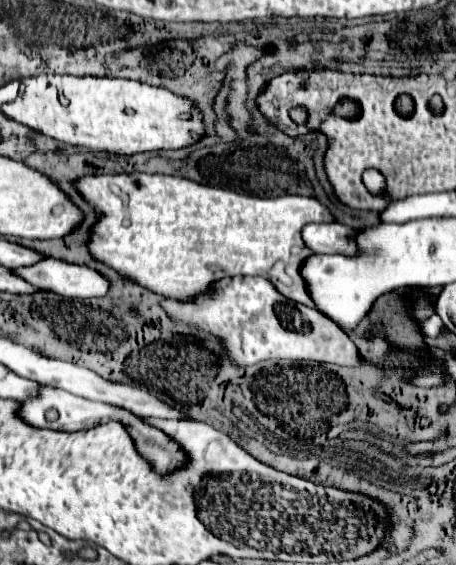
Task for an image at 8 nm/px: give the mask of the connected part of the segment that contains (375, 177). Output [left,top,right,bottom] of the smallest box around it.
[363,170,387,196]

